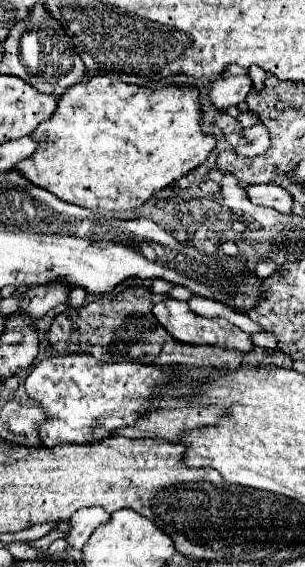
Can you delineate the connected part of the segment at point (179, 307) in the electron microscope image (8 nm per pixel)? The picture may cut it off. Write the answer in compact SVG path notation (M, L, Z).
M166 298L164 302L154 306L154 316L174 336L174 340L178 340L178 342L186 342L186 344L218 344L218 346L232 348L232 350L250 350L252 348L252 340L250 340L250 336L246 332L242 332L240 328L236 328L228 320L222 320L222 318L208 320L208 318L202 318L202 316L194 314L190 310L188 302L184 302L184 300Z

